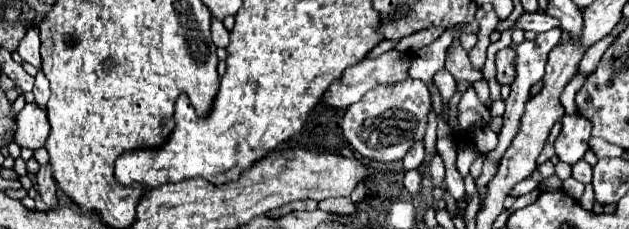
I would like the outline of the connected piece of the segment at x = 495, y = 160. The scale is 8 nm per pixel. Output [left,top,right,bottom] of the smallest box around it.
[476,29,562,189]

